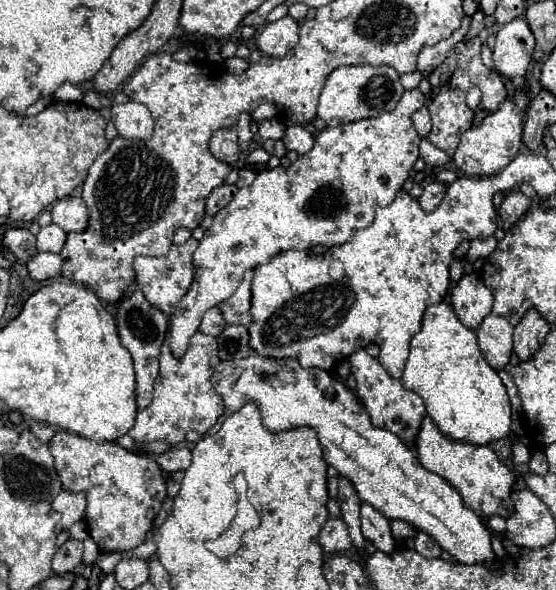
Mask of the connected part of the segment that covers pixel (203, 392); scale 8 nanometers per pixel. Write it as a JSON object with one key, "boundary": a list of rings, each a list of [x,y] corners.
{"boundary":[[[195,332],[191,338],[191,344],[183,358],[173,356],[171,348],[163,344],[161,348],[161,374],[155,382],[155,394],[147,408],[139,410],[135,426],[129,430],[129,436],[135,442],[153,442],[163,440],[169,444],[181,444],[185,442],[185,434],[189,430],[197,430],[205,434],[219,416],[225,414],[223,400],[215,392],[211,384],[211,376],[215,372],[215,366],[219,364],[219,344],[217,338],[207,336],[203,332]]]}

